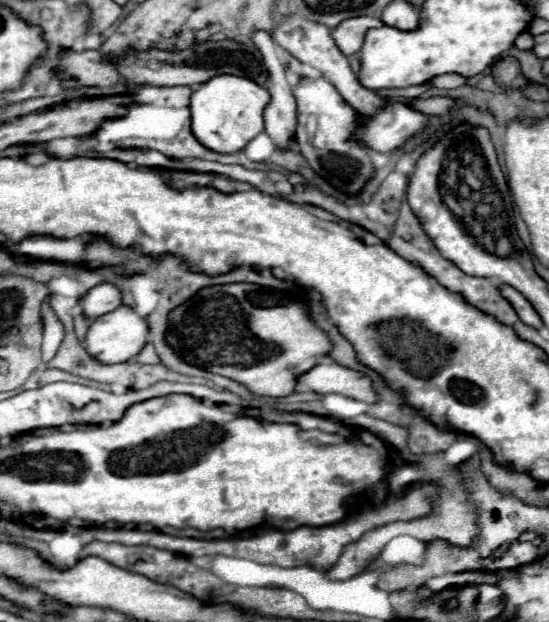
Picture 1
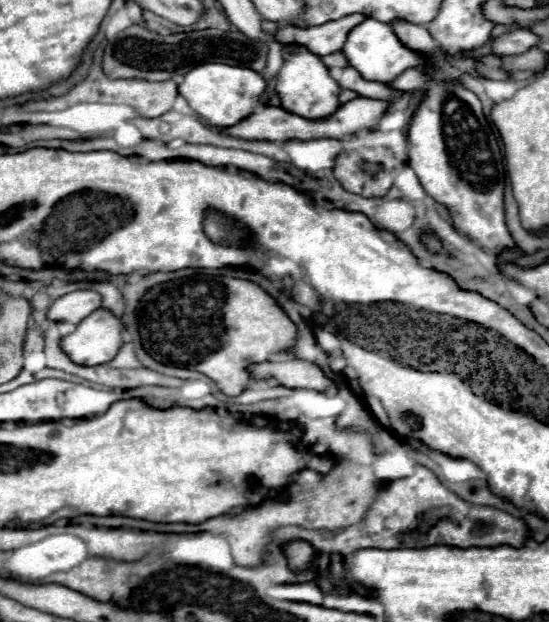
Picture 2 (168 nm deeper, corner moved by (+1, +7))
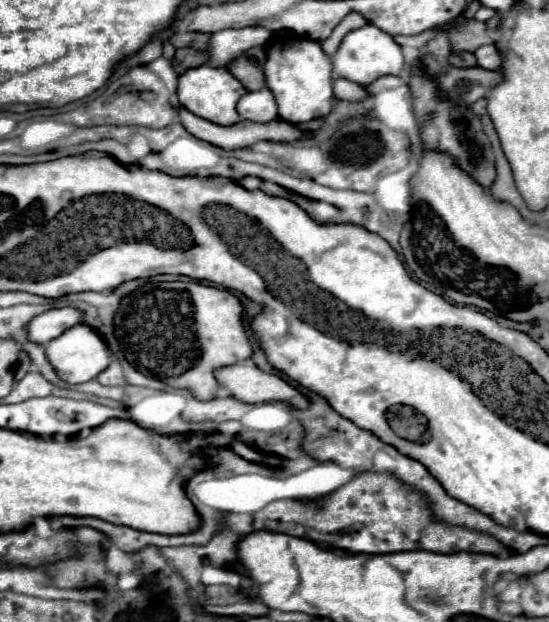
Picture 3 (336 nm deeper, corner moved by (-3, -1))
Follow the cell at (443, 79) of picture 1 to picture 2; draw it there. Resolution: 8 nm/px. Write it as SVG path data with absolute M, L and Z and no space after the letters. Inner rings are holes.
M410 68L410 70L402 72L400 76L396 76L392 82L388 82L388 88L402 90L402 92L414 92L414 90L426 88L428 82L430 82L430 76L422 74L422 70L418 70L418 68Z

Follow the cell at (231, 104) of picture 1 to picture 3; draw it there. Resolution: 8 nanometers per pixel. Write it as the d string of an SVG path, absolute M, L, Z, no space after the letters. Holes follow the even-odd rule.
M210 64L202 66L202 68L194 68L190 72L184 72L178 78L178 100L180 104L190 110L192 114L210 120L214 124L220 126L232 126L240 120L240 114L236 110L238 100L246 94L248 90L244 88L244 84L230 74L228 68L214 68Z

